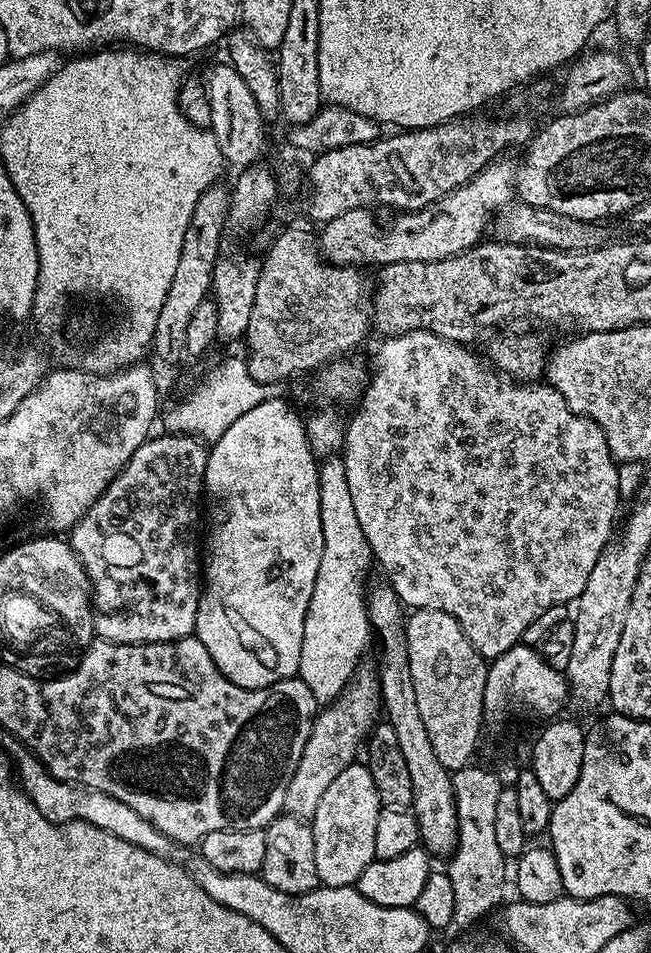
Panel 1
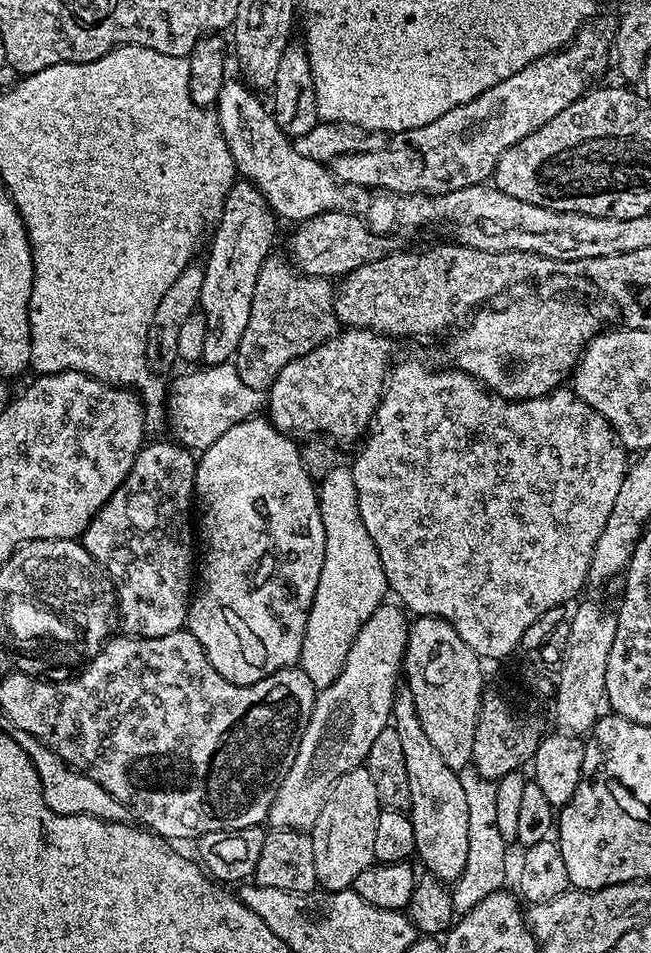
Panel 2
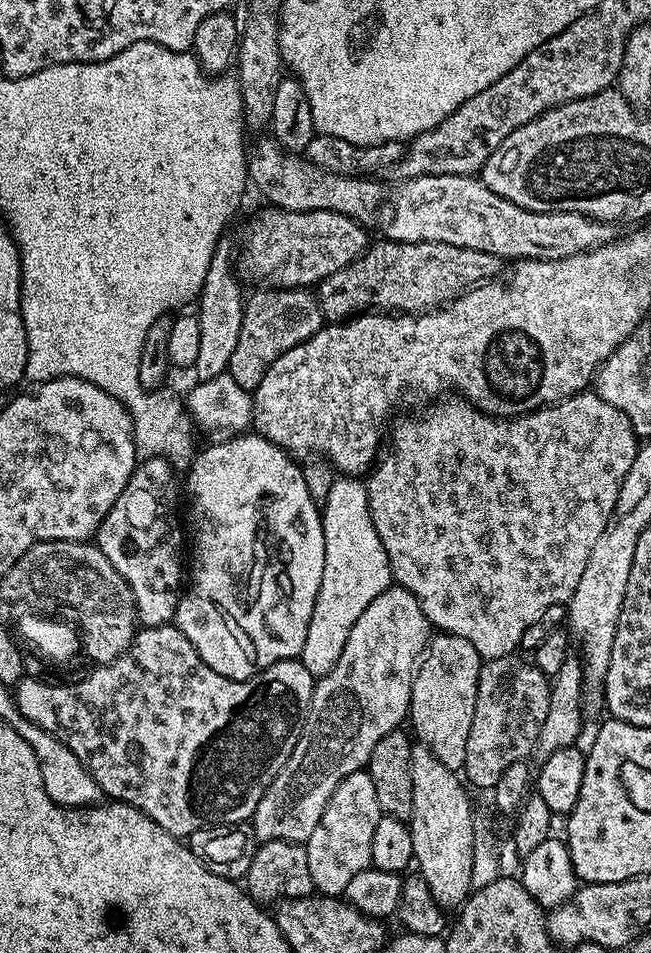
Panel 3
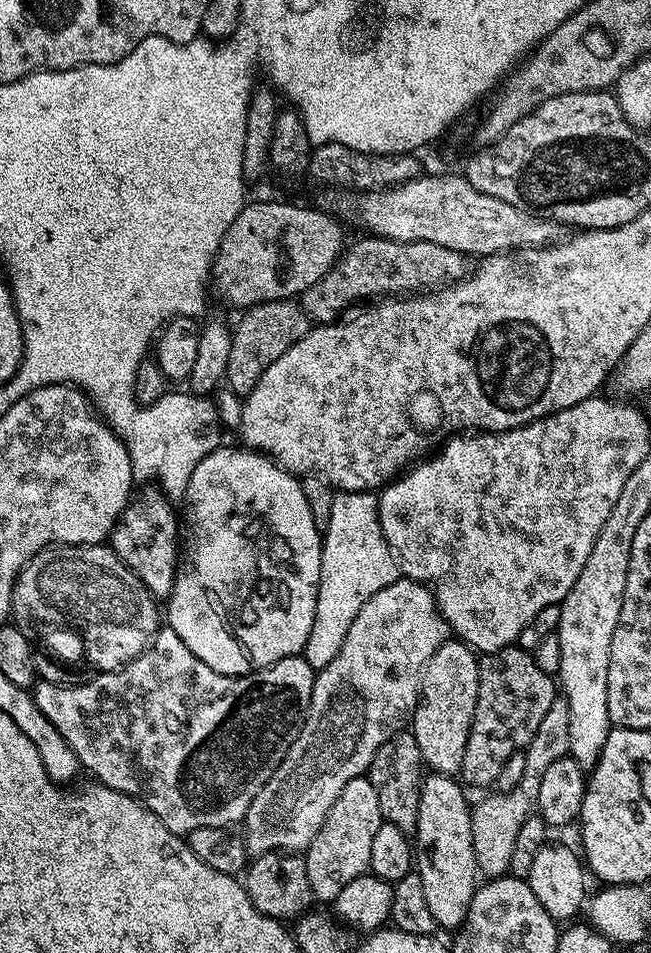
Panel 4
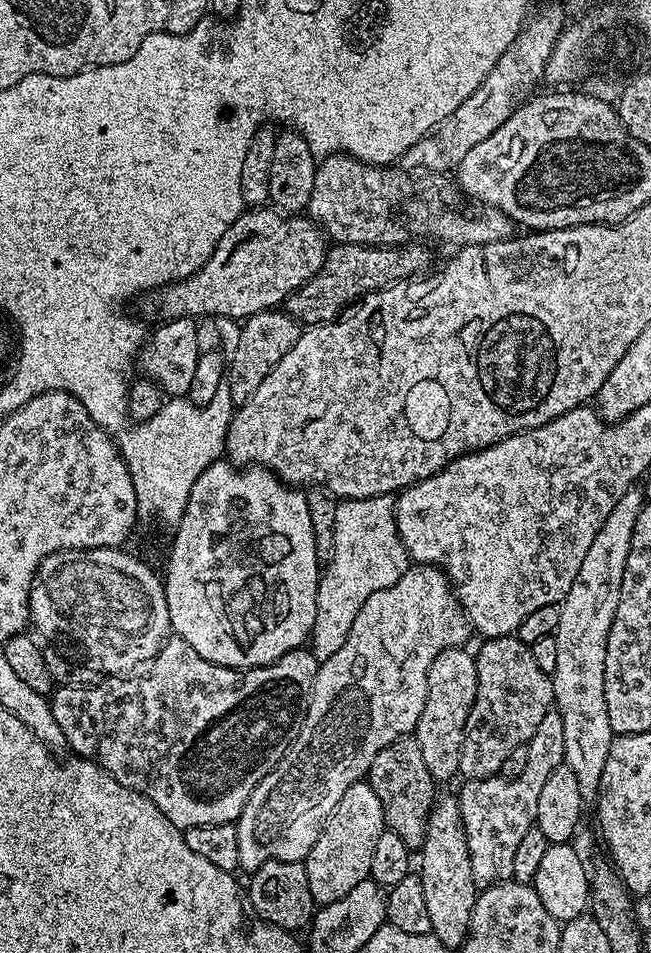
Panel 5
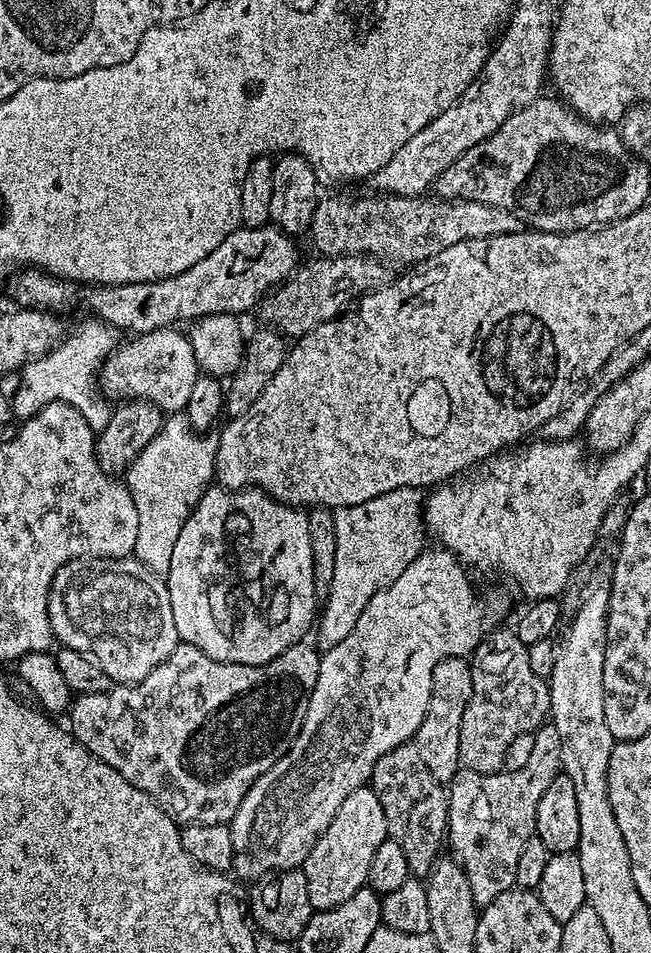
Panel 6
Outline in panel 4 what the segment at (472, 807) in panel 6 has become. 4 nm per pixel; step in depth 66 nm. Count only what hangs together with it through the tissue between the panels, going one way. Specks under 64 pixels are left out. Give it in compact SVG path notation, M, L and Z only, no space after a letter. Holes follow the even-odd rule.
M558 698L550 702L550 710L546 710L541 724L538 725L538 734L528 744L524 757L526 770L522 773L522 782L514 786L514 790L502 792L493 791L493 796L485 800L475 801L472 808L472 833L474 834L474 854L479 875L484 878L495 878L505 875L510 866L510 854L514 854L514 842L518 839L518 830L522 822L533 815L538 798L538 786L542 782L542 774L558 758L568 755L570 746L570 710L568 702Z

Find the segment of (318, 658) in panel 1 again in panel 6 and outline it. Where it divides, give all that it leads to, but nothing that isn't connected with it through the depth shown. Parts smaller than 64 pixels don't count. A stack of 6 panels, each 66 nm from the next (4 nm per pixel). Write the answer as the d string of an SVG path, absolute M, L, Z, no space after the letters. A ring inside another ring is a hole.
M399 488L390 490L390 494L378 494L378 498L370 498L370 502L335 509L338 555L334 557L334 578L314 624L315 643L321 653L330 651L349 636L362 610L366 610L366 602L370 602L378 590L395 582L398 574L420 556L426 541L422 515L425 503L426 496L421 489Z

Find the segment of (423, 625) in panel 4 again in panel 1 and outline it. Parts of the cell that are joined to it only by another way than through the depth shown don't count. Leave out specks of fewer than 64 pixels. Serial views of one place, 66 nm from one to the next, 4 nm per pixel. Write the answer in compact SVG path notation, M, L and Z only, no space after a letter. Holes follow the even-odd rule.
M367 666L357 668L348 685L325 708L328 709L325 712L323 709L312 721L310 738L306 738L298 770L294 770L290 786L286 786L283 811L301 818L310 818L316 813L318 802L322 802L322 794L326 794L326 786L330 786L330 782L334 782L334 778L338 778L346 766L353 764L357 759L356 751L359 748L361 751L362 741L377 723L382 712L377 673L373 669L371 672Z

